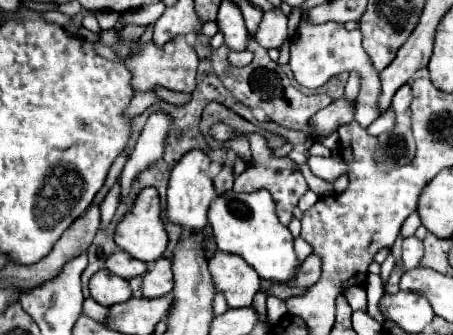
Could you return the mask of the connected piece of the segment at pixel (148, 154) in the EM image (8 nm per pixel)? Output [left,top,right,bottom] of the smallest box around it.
[122,113,170,197]

